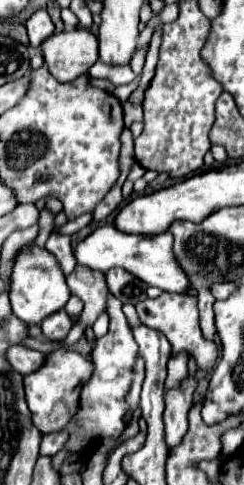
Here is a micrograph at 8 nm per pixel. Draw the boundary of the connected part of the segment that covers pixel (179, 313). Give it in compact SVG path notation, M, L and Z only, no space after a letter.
M162 293L156 299L140 301L140 305L136 305L136 311L138 311L142 325L158 329L168 337L168 341L172 343L172 353L186 351L188 355L192 355L196 359L200 369L212 369L214 367L216 357L218 357L218 349L216 349L214 341L206 341L202 337L202 331L198 325L198 307L196 307L194 297L178 295L178 293Z

